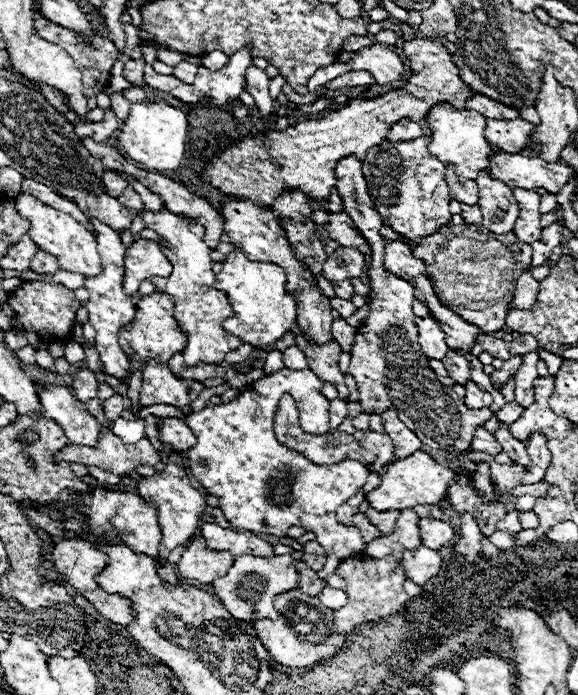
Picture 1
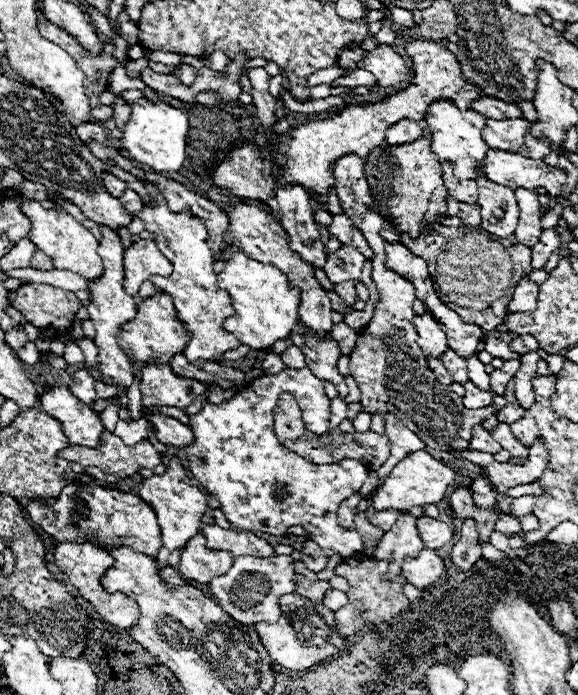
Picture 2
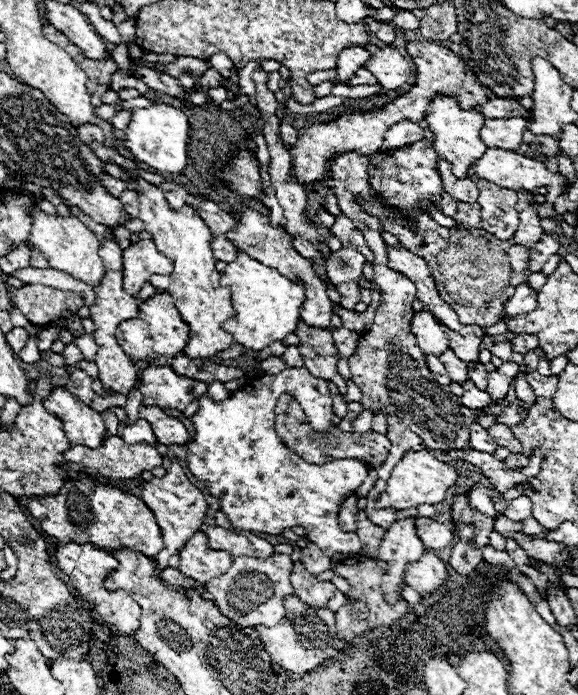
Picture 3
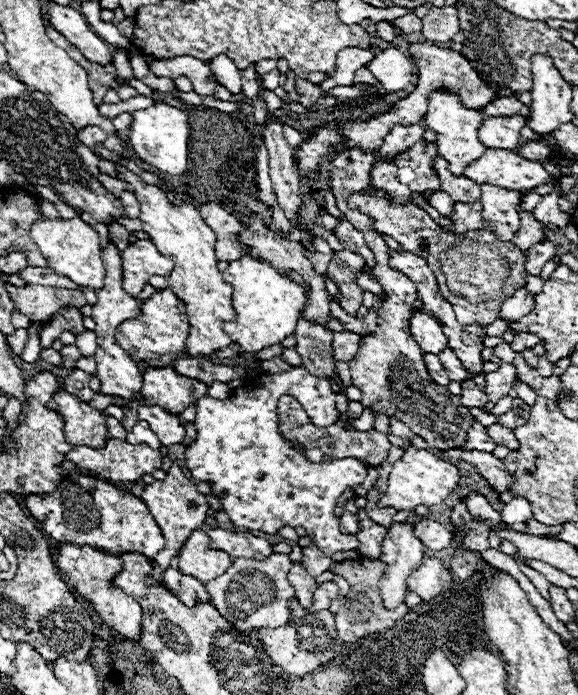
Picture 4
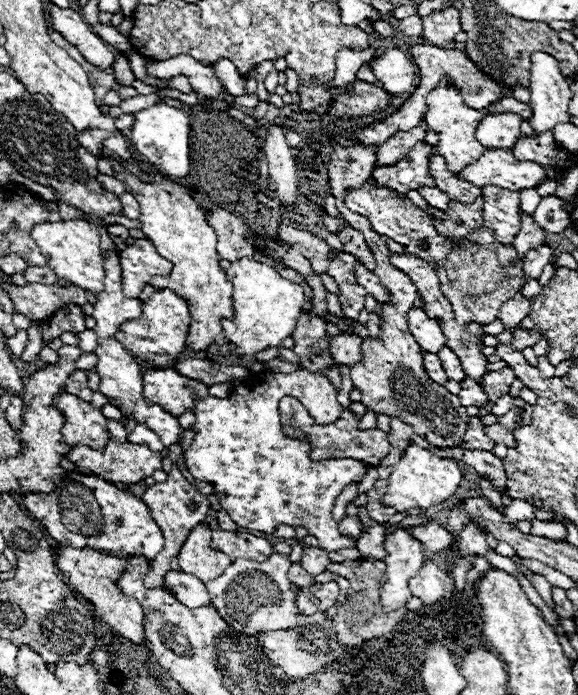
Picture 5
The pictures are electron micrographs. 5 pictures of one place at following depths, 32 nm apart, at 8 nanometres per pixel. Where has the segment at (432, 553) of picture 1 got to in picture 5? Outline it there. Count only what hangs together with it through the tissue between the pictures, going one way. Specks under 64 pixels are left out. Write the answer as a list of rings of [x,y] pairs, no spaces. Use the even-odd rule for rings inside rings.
[[[426,560],[424,566],[418,570],[418,574],[410,578],[408,586],[410,586],[412,594],[422,600],[422,604],[438,606],[436,600],[446,598],[446,596],[448,596],[448,600],[452,598],[454,580],[452,580],[452,576],[450,576],[446,570],[442,570],[436,562]]]

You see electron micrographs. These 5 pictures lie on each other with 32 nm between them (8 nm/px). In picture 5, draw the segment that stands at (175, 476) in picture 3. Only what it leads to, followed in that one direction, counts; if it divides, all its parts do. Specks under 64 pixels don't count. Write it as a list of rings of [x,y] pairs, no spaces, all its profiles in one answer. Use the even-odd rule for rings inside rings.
[[[174,464],[172,470],[168,472],[168,478],[166,482],[156,482],[152,484],[150,488],[146,488],[146,492],[142,494],[142,500],[146,502],[146,506],[150,508],[156,524],[160,526],[164,538],[166,538],[166,546],[162,552],[158,552],[158,556],[152,560],[152,572],[148,572],[148,576],[144,578],[144,584],[148,584],[150,588],[156,588],[156,586],[164,586],[164,574],[170,570],[170,562],[174,556],[178,556],[182,544],[186,542],[188,534],[192,532],[192,528],[196,528],[198,524],[204,522],[208,510],[210,510],[210,502],[208,502],[207,496],[200,494],[196,490],[194,484],[190,484],[180,468]]]

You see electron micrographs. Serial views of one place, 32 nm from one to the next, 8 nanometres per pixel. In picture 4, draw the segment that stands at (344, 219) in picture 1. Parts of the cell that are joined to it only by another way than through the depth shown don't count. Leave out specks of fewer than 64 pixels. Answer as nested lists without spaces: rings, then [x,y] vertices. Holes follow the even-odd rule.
[[[338,218],[338,224],[334,228],[334,234],[344,244],[344,248],[352,248],[354,252],[360,252],[360,256],[364,256],[364,260],[366,260],[366,266],[374,268],[374,254],[366,246],[362,232],[358,232],[346,218]]]

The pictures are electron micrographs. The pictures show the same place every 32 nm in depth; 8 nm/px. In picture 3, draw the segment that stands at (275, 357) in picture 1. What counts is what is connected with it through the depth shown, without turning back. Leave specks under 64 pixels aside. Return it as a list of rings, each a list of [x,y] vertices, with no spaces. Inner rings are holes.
[[[270,356],[270,358],[262,360],[260,366],[262,366],[264,374],[278,374],[278,372],[282,372],[282,370],[288,368],[288,366],[282,362],[282,358],[278,358],[278,356]]]

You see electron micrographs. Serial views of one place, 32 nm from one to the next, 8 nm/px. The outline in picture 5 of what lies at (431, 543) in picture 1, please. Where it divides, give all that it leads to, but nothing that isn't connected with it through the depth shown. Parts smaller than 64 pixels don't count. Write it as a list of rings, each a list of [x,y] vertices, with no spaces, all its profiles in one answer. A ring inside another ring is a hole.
[[[426,522],[426,524],[420,524],[420,526],[414,526],[412,528],[412,534],[416,536],[416,540],[420,540],[424,544],[424,548],[428,552],[440,552],[440,550],[446,550],[452,546],[452,540],[454,536],[438,522]]]

